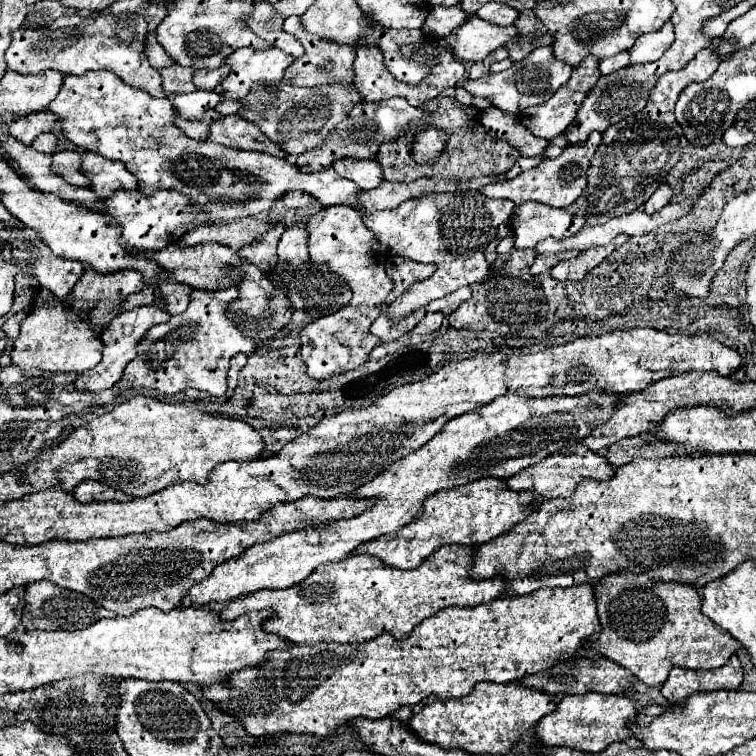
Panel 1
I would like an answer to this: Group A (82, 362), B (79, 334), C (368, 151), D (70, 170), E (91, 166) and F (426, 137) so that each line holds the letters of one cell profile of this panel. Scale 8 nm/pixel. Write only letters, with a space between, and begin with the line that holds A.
A B
C
D
E
F

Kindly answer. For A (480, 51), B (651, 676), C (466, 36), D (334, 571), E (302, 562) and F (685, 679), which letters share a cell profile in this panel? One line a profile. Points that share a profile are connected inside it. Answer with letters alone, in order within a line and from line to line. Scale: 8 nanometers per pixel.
A C
B
D
E
F

